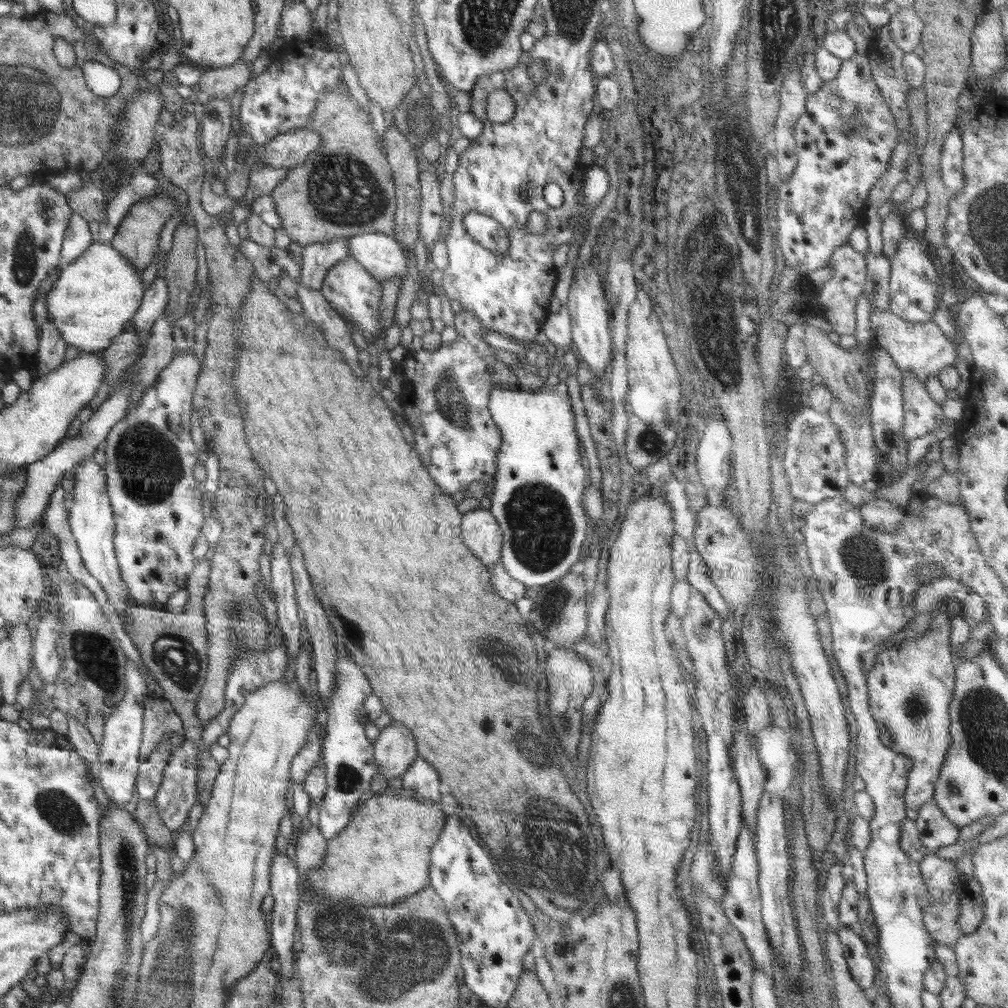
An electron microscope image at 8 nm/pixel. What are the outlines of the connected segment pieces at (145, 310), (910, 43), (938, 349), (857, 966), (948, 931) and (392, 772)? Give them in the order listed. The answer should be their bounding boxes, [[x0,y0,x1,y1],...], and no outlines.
[[130,277,169,349],[888,6,924,53],[870,310,955,383],[837,926,876,990],[922,890,963,947],[373,721,417,779]]

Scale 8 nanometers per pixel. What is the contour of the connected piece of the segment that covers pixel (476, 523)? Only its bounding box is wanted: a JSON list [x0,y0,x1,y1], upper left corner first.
[461,508,503,570]

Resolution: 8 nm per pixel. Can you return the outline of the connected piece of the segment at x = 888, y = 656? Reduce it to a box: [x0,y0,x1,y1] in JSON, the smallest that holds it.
[865,600,957,821]

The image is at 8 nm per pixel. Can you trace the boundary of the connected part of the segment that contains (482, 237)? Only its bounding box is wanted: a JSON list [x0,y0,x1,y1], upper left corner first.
[463,214,509,255]

